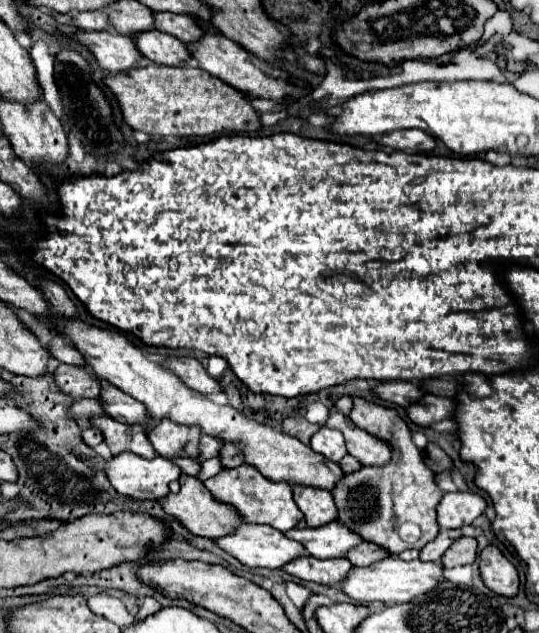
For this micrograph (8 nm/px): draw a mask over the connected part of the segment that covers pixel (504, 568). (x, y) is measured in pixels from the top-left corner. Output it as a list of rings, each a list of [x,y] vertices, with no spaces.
[[[488,545],[480,553],[480,575],[484,585],[496,595],[514,597],[520,587],[520,577],[516,567],[502,555],[496,545]]]

